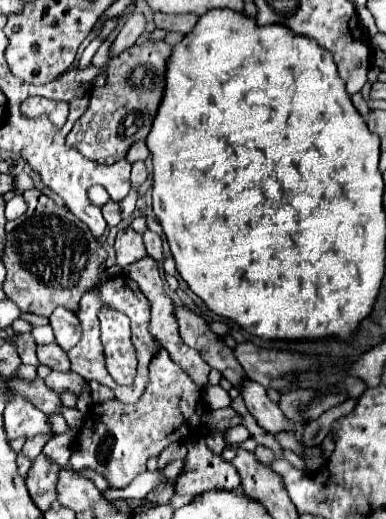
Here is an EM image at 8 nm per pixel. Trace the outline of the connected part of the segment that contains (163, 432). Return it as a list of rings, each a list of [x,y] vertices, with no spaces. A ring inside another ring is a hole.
[[[159,348],[149,366],[149,384],[143,398],[135,404],[123,404],[117,398],[93,404],[77,432],[77,444],[69,458],[73,470],[95,470],[113,488],[127,488],[133,478],[147,470],[147,458],[161,454],[171,442],[193,440],[203,432],[201,416],[207,412],[203,404],[203,388],[175,364],[167,350]]]

